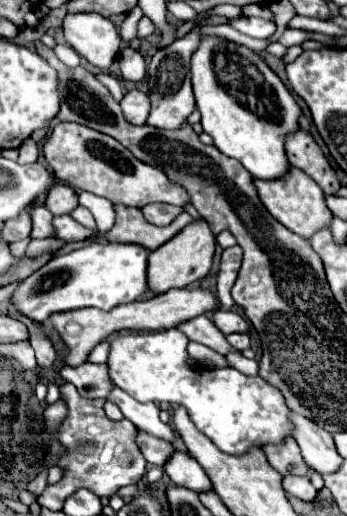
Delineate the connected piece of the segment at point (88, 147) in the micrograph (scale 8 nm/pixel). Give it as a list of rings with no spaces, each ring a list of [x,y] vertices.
[[[56,123],[52,133],[44,143],[44,155],[50,169],[58,173],[60,181],[82,191],[106,197],[112,203],[122,203],[126,207],[144,207],[148,203],[170,203],[182,207],[190,197],[186,189],[176,185],[158,167],[138,161],[124,145],[120,145],[110,135],[102,135],[86,125],[78,123]]]

